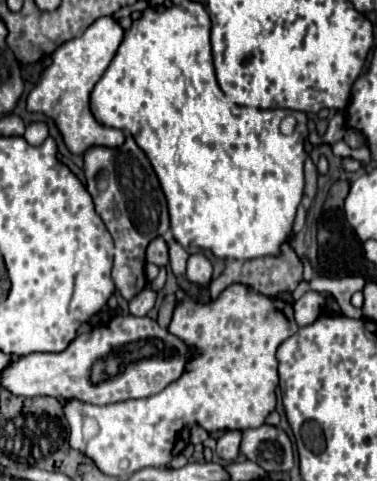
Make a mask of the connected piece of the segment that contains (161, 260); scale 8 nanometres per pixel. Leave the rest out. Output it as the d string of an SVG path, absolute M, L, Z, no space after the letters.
M154 238L150 244L148 244L148 250L146 250L146 260L156 264L156 266L168 266L168 246L164 242L164 238Z

